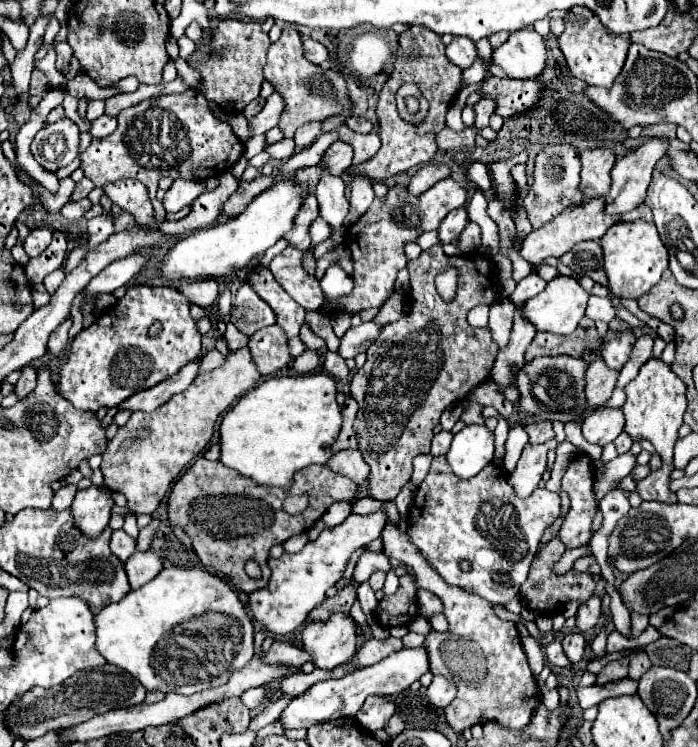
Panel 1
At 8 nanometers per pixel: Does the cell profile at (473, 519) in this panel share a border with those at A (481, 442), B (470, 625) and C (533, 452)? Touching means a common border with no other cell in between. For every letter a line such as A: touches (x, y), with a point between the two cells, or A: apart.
A: touches (460, 477)
B: touches (441, 576)
C: touches (515, 490)

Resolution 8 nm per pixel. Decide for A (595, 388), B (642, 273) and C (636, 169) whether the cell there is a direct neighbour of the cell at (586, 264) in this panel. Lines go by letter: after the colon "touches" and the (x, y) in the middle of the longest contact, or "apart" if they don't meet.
A: apart
B: touches (604, 265)
C: apart

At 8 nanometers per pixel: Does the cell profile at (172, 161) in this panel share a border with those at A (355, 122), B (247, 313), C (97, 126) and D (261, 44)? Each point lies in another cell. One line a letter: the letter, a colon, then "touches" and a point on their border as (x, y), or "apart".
A: apart
B: apart
C: touches (110, 133)
D: touches (203, 94)

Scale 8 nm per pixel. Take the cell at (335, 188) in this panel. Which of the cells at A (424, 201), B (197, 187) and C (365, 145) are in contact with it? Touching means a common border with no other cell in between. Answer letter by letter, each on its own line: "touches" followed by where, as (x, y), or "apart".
A: touches (344, 233)
B: apart
C: apart

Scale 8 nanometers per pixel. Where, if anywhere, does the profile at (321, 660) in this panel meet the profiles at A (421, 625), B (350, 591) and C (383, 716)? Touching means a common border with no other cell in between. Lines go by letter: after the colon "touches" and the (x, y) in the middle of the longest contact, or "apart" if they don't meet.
A: apart
B: touches (329, 616)
C: apart

